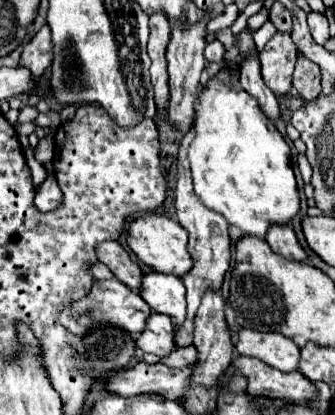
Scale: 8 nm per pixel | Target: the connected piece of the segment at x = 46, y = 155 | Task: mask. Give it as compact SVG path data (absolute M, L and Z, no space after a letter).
M45 127L44 131L47 137L39 141L39 146L37 146L37 150L35 150L35 158L37 158L39 162L51 160L55 153L55 144L52 137L54 136L54 130L49 129L49 127Z

